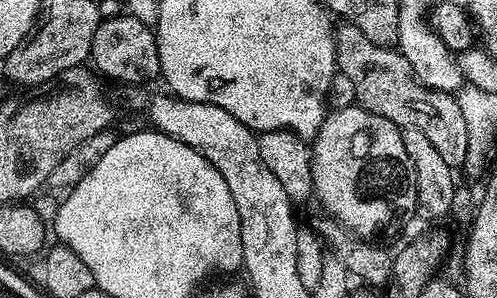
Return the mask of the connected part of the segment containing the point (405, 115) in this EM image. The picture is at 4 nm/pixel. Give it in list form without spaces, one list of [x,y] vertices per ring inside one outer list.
[[[341,23],[335,29],[335,34],[336,66],[340,74],[354,82],[355,103],[359,107],[386,118],[401,130],[422,130],[422,134],[434,142],[438,154],[442,154],[442,159],[452,169],[459,169],[459,164],[469,163],[469,149],[473,147],[474,136],[466,126],[465,115],[453,93],[433,92],[431,88],[425,88],[410,70],[410,62],[406,62],[399,50],[383,48],[370,42],[370,38],[366,38],[366,34],[362,34],[362,30],[353,24]]]

